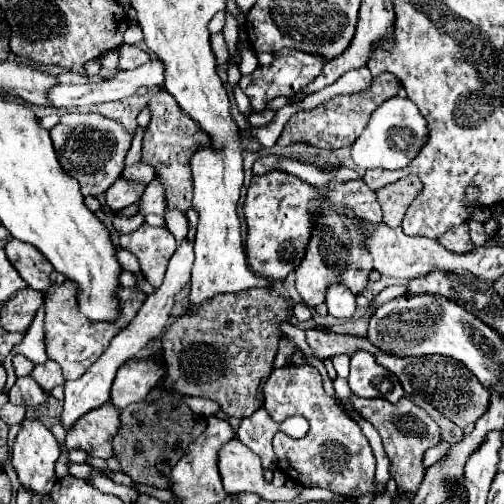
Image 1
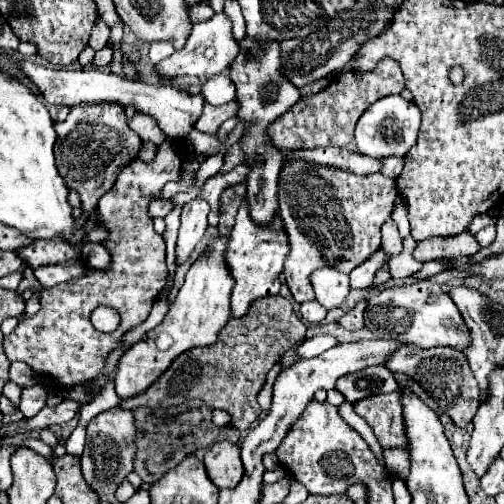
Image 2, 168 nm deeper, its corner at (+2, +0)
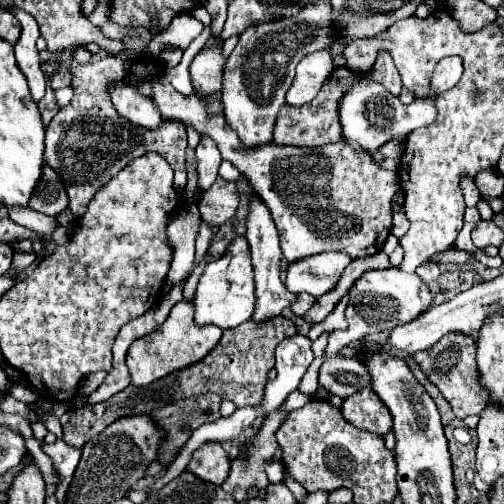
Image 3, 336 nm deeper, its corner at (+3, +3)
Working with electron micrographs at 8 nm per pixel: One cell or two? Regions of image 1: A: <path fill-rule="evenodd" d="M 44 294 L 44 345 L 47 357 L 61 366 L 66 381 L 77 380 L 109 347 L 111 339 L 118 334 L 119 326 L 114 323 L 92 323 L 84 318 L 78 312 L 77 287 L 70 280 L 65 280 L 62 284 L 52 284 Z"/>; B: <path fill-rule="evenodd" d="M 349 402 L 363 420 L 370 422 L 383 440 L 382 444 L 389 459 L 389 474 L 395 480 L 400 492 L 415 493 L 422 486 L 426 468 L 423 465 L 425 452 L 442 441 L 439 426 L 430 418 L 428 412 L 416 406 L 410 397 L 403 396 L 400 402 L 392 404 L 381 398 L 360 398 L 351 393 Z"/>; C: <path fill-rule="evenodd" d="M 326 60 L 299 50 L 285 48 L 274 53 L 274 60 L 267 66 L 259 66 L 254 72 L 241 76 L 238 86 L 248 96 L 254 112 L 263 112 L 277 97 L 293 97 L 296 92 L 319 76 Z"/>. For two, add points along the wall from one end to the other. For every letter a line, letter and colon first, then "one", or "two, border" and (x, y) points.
A: one
B: one
C: one

